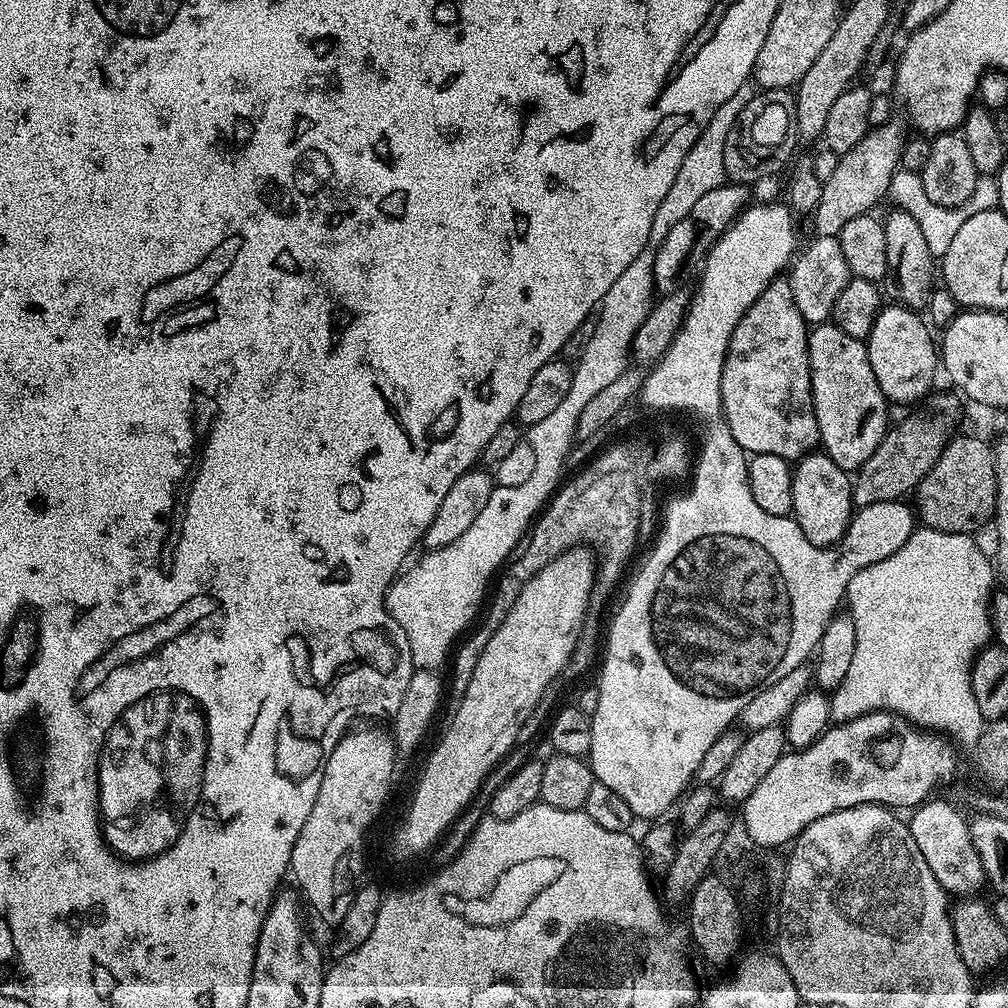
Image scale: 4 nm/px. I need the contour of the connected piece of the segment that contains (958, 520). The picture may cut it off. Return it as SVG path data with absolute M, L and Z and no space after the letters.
M953 435L930 470L914 489L915 511L923 527L943 532L976 533L996 514L996 457L987 439Z

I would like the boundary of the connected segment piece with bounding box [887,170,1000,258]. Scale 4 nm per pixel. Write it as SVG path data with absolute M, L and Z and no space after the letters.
M898 170L894 174L894 178L888 187L887 199L893 200L896 203L893 205L899 211L910 214L917 220L918 226L922 229L922 234L926 234L926 242L932 247L932 255L936 258L942 258L946 254L946 250L950 250L950 242L956 237L959 228L962 227L962 222L966 222L966 218L970 218L982 210L996 208L1000 203L998 184L995 179L991 176L980 176L974 186L974 194L970 194L970 198L961 208L938 206L934 202L930 202L930 198L926 195L926 190L920 181L920 174L903 170Z

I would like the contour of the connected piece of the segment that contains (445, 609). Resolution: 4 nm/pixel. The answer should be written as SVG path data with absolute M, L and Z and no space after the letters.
M751 83L734 90L734 94L726 98L726 102L718 106L718 110L714 110L714 118L710 118L702 134L698 134L698 142L690 146L690 154L682 158L682 166L678 166L678 174L654 214L654 226L650 226L646 248L642 250L642 254L638 254L638 258L634 258L634 262L630 262L630 266L626 266L626 270L622 270L622 274L618 274L614 286L606 290L598 305L596 333L594 338L590 338L590 342L586 342L586 350L582 350L579 360L575 361L570 394L566 394L566 398L558 402L558 407L547 418L542 418L542 422L527 429L526 442L530 450L534 450L536 459L530 479L522 482L522 486L513 488L493 487L486 506L482 506L482 514L474 518L470 530L466 530L462 538L450 542L450 546L425 551L425 556L413 568L405 567L388 588L384 605L388 607L394 622L402 626L406 642L410 642L412 663L417 669L436 670L444 659L449 659L457 643L456 635L475 618L476 611L480 608L480 599L484 596L488 579L490 584L497 575L496 567L505 559L504 564L517 551L518 545L525 539L542 509L560 487L560 475L564 472L568 451L572 448L572 442L577 439L575 426L578 424L578 416L585 409L586 402L629 367L632 339L634 334L638 334L638 326L642 326L654 303L652 275L655 252L666 238L670 226L674 226L674 222L681 218L686 218L686 214L690 214L691 208L696 205L698 198L702 198L702 194L725 183L724 139L726 134L730 134L734 122L738 122L738 114L742 114L746 102L750 102L753 95Z

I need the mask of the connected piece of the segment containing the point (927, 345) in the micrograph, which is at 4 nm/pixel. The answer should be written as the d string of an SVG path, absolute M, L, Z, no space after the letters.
M895 302L881 307L866 343L870 370L874 370L874 378L878 378L884 399L893 405L923 401L933 391L932 379L936 376L936 368L938 372L938 344L935 339L932 341L931 334L925 317L919 311Z

